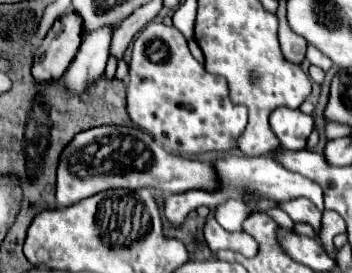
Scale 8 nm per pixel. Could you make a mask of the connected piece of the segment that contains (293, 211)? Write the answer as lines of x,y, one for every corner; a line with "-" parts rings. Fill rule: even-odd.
296,199
296,201
288,201
288,203
280,203
280,209
286,211
292,217
292,221
308,223
316,231
316,235
320,233
320,229
322,229
322,211
318,211
308,199

